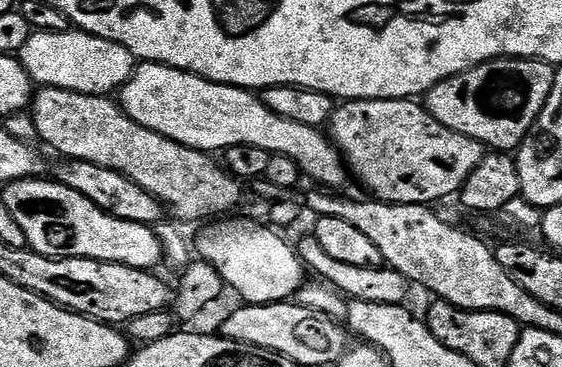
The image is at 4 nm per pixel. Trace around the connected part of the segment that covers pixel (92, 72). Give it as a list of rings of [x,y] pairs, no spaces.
[[[77,28],[64,32],[34,30],[28,44],[16,55],[35,87],[51,86],[81,94],[113,95],[134,74],[136,59],[128,48],[112,40],[97,38]]]

